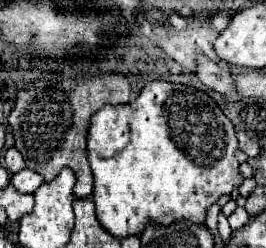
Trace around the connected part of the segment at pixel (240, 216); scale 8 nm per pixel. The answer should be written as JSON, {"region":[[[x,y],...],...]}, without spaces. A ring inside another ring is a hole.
{"region":[[[236,208],[236,210],[228,216],[228,222],[230,222],[230,226],[236,230],[238,226],[246,224],[246,222],[248,222],[248,218],[250,218],[250,214],[248,214],[244,208]]]}

